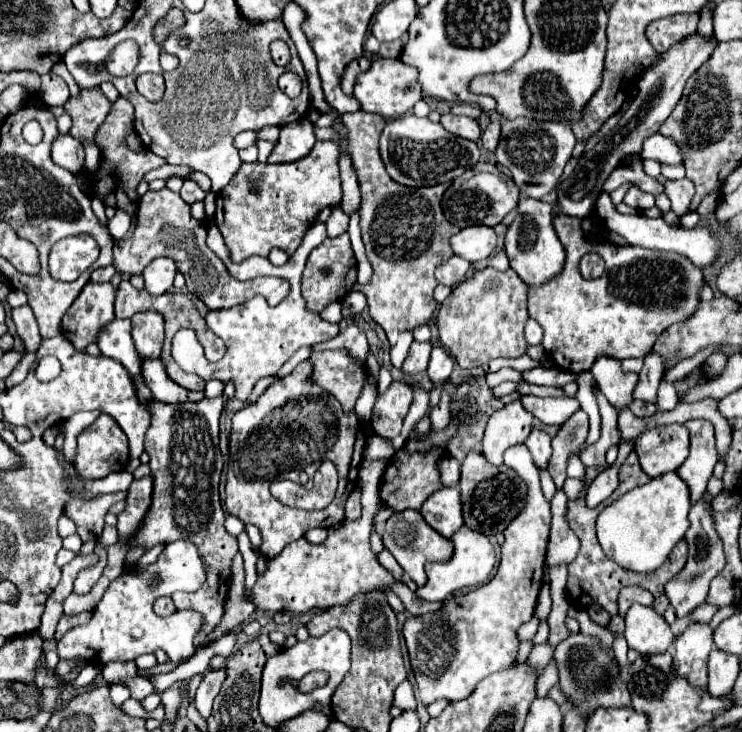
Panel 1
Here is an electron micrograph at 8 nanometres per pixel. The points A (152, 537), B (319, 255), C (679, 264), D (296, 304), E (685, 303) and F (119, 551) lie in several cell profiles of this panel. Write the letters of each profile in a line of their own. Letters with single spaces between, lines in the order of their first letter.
A F
B
C E
D

